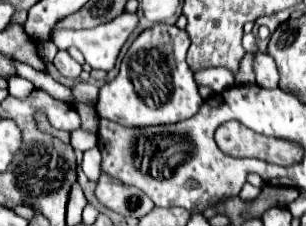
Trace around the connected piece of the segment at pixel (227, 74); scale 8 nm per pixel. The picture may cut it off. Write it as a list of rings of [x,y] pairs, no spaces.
[[[212,67],[212,69],[196,71],[194,81],[198,87],[210,87],[214,93],[220,93],[234,85],[234,73],[224,67]]]

